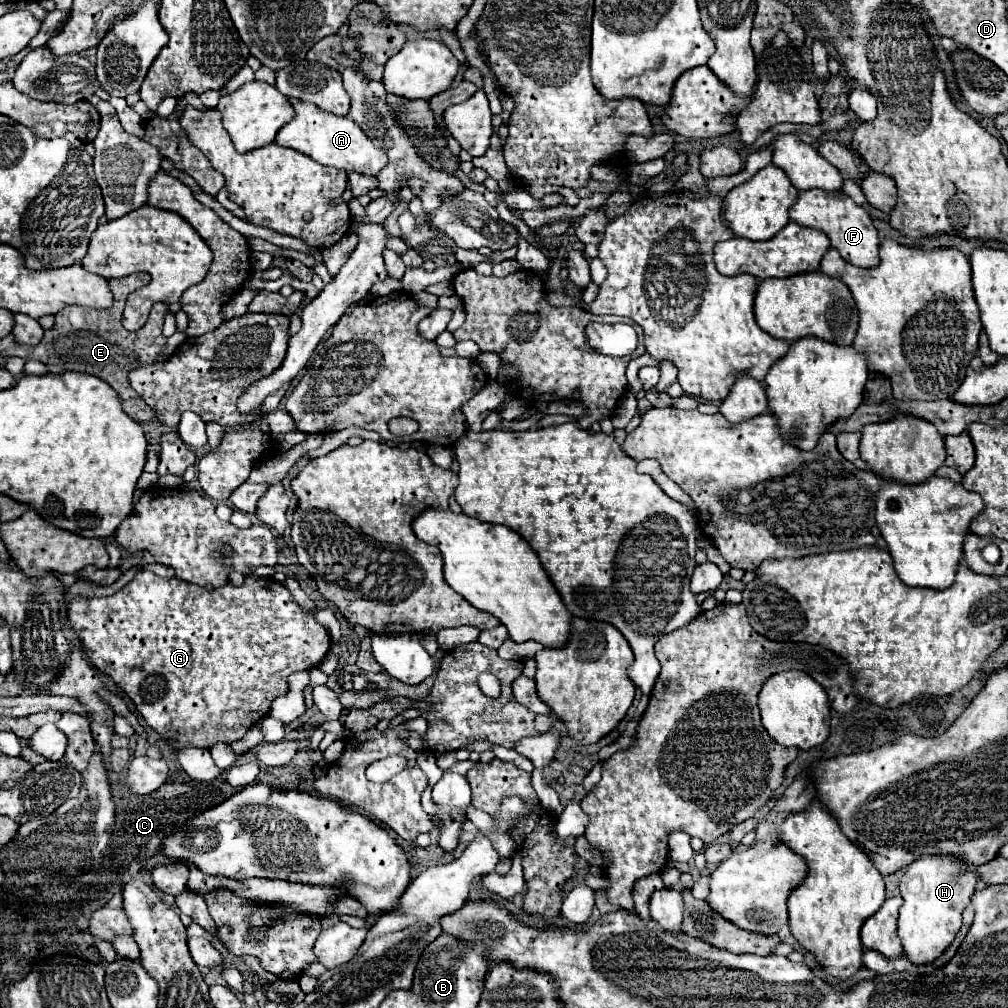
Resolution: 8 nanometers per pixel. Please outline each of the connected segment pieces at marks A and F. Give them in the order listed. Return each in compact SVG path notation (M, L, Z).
M289 98L289 102L295 110L295 118L277 132L275 144L303 152L323 166L333 166L345 172L359 172L367 176L377 176L377 172L387 164L387 154L381 148L373 146L373 142L351 118L319 110L315 104L297 98Z
M807 190L801 192L797 202L789 210L791 220L813 230L821 230L829 236L831 248L835 248L843 260L859 268L875 268L879 264L879 236L873 226L871 216L851 198L841 192L823 192L823 190Z

